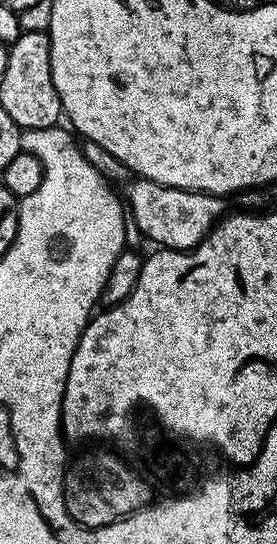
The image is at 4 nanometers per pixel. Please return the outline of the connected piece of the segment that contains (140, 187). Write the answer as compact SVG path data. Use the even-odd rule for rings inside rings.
M136 178L126 191L125 203L129 208L130 218L131 215L135 218L140 233L168 251L189 251L196 247L225 214L224 200L218 195L210 195L204 191L166 187L140 178Z

